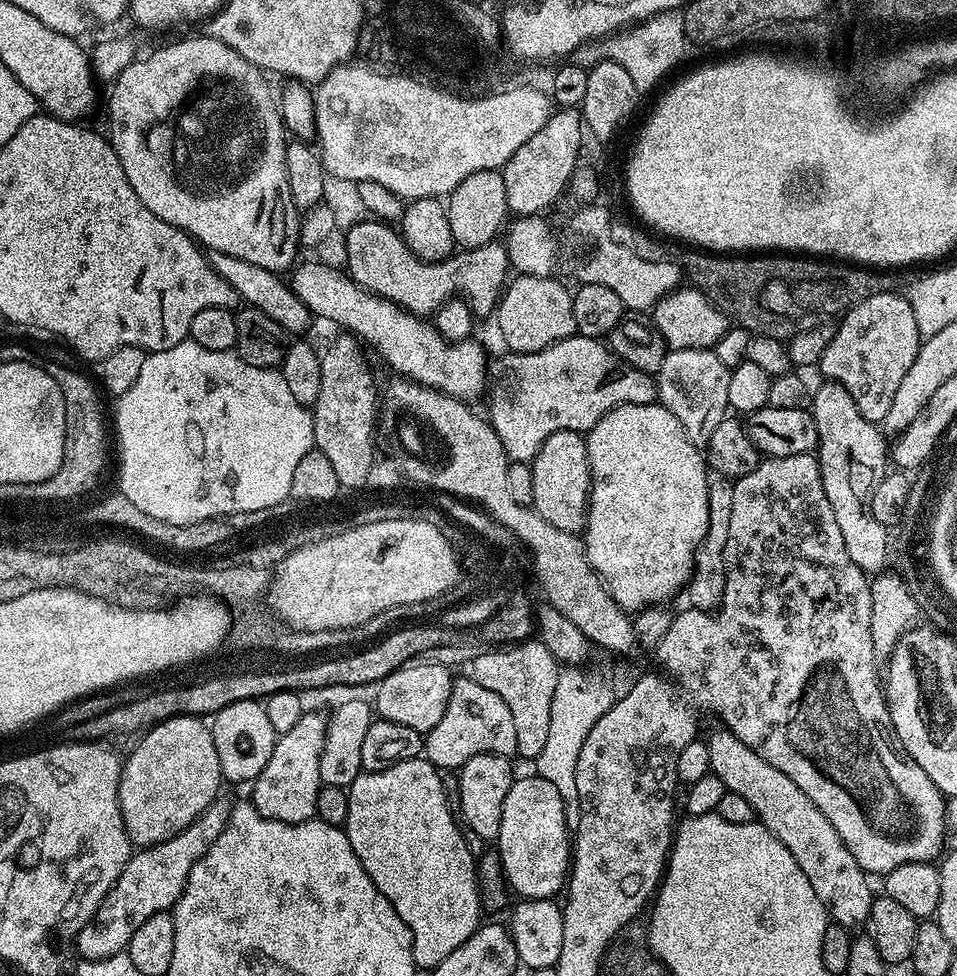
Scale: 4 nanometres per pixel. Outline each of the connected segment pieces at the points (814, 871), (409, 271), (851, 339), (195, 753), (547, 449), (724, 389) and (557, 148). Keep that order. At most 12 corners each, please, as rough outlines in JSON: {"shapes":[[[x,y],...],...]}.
{"shapes":[[[727,728],[711,775],[794,854],[837,924],[867,923],[874,891],[830,820]],[[353,223],[346,271],[421,318],[465,300],[489,315],[510,268],[500,242],[419,260],[391,223]],[[907,295],[839,317],[818,371],[882,422],[921,343]],[[175,716],[120,770],[133,845],[177,836],[221,795],[211,727]],[[558,430],[530,462],[531,507],[579,533],[592,471],[578,432]],[[710,348],[665,351],[658,402],[707,446],[729,415],[730,369]],[[560,108],[504,163],[506,202],[535,217],[578,167],[586,128]]]}

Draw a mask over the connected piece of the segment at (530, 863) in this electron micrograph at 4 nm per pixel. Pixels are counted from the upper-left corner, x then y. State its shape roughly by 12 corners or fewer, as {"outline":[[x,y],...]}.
{"outline":[[513,779],[498,855],[517,897],[546,900],[570,875],[564,800]]}

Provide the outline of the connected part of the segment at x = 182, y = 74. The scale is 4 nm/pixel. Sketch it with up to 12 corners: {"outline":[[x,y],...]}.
{"outline":[[207,34],[111,85],[150,214],[284,274],[301,221],[261,69]]}

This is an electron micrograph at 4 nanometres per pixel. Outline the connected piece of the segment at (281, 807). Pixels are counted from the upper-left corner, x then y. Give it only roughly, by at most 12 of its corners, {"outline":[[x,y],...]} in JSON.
{"outline":[[305,710],[250,784],[258,814],[315,817],[328,716]]}

